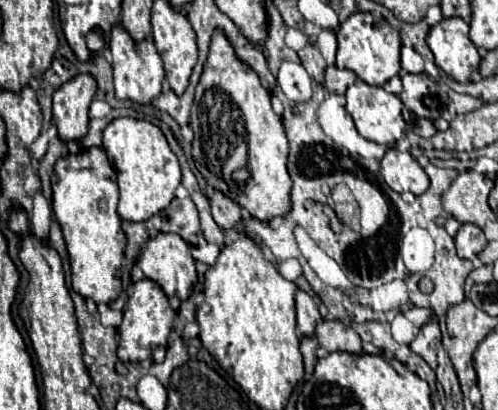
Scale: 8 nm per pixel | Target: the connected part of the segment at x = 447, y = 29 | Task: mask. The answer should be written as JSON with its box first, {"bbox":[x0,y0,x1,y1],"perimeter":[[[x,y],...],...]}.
{"bbox":[427,17,481,83],"perimeter":[[[461,17],[443,19],[431,27],[427,45],[435,55],[435,63],[459,83],[469,81],[479,71],[481,55],[469,39],[469,25]]]}

